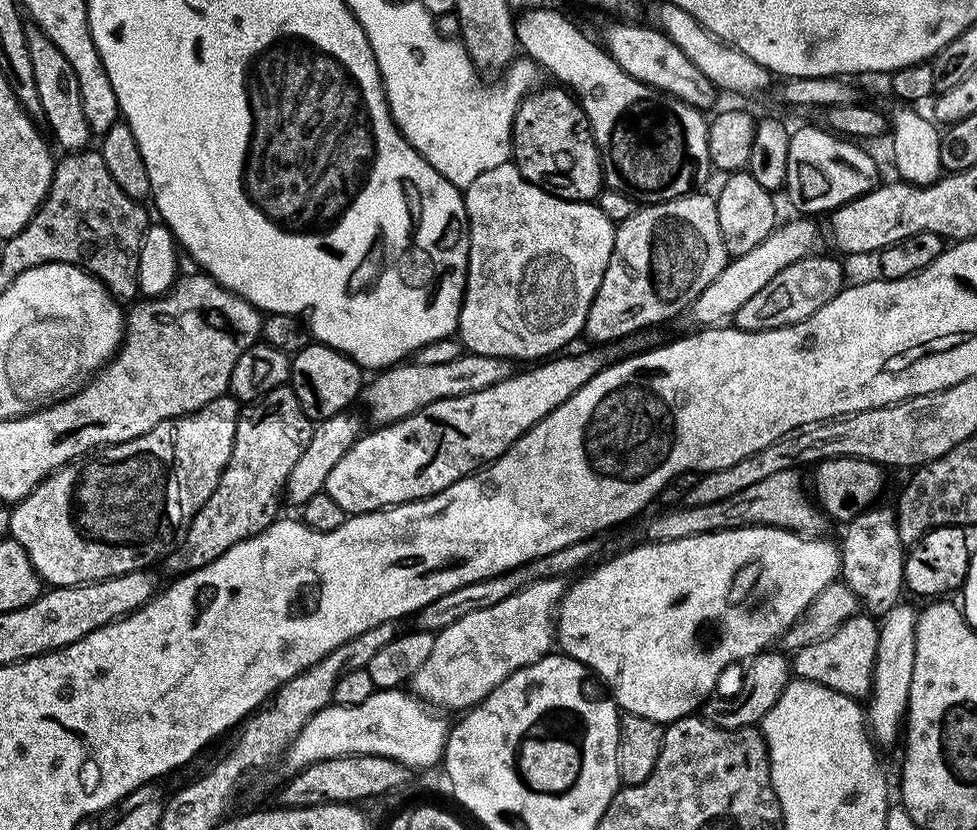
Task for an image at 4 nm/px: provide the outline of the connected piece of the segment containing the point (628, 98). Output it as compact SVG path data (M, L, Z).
M541 6L525 9L515 17L515 21L516 43L523 55L543 71L545 68L558 79L555 81L570 90L588 115L596 145L600 148L600 163L604 166L607 187L624 192L644 206L661 204L693 191L695 184L692 183L696 175L710 164L707 148L709 121L704 118L705 113L701 109L630 78L630 74L626 74L597 41L595 44L574 21L567 20L562 13L552 8Z

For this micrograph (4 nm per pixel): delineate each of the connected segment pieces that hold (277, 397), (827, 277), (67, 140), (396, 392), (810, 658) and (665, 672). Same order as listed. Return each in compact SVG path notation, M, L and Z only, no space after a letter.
M290 386L270 390L270 394L241 407L234 450L230 450L230 462L222 470L214 494L196 511L180 545L162 561L169 577L182 576L222 558L230 546L262 534L278 519L276 499L281 499L290 470L309 445L313 427L313 420L302 410Z
M813 254L798 262L790 262L786 270L778 270L778 274L774 274L774 278L758 290L758 294L738 306L734 317L735 327L744 332L765 332L797 324L822 310L822 306L826 306L826 302L830 302L830 298L837 296L846 286L846 280L843 266L834 257L820 255Z
M29 23L25 27L26 46L30 49L30 62L34 69L34 82L38 89L38 102L42 102L40 116L48 123L47 131L52 131L51 139L64 147L65 153L78 152L89 147L88 139L93 139L94 133L86 122L86 114L82 110L82 90L78 86L78 74L74 74L74 66L50 42L50 38L40 27Z
M463 354L452 362L422 365L417 362L401 362L385 368L367 381L362 392L363 403L368 403L368 416L376 426L393 424L402 418L421 412L434 402L442 402L446 398L474 394L478 390L486 390L486 386L494 386L514 373L511 360L494 358L493 356L474 356Z
M868 614L850 617L834 634L800 648L790 656L790 668L799 679L818 682L830 690L838 690L853 698L867 697L872 690L874 658L878 654L877 621Z
M749 526L727 528L721 532L703 532L697 536L680 536L676 540L657 539L652 542L656 544L640 544L637 548L628 548L625 552L610 557L605 564L597 563L589 576L579 577L581 580L577 584L567 585L563 601L558 608L555 639L559 647L560 644L564 647L561 648L563 655L573 656L578 662L586 665L589 673L596 675L597 672L608 683L607 691L611 699L615 700L624 712L638 714L642 718L650 718L662 726L667 726L673 720L693 715L717 691L715 688L720 675L731 664L736 664L739 660L747 662L769 646L775 645L782 633L794 626L802 610L806 610L806 606L810 606L810 602L814 602L814 598L818 598L818 594L822 594L826 586L837 583L840 575L840 549L833 541L831 544L824 539L799 532L788 532L784 528Z

